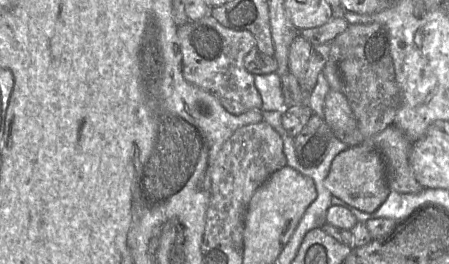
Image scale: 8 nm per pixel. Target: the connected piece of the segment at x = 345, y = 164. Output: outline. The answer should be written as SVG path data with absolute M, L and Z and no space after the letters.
M369 143L347 147L338 153L331 163L324 185L332 196L363 212L375 211L390 193L383 158Z

